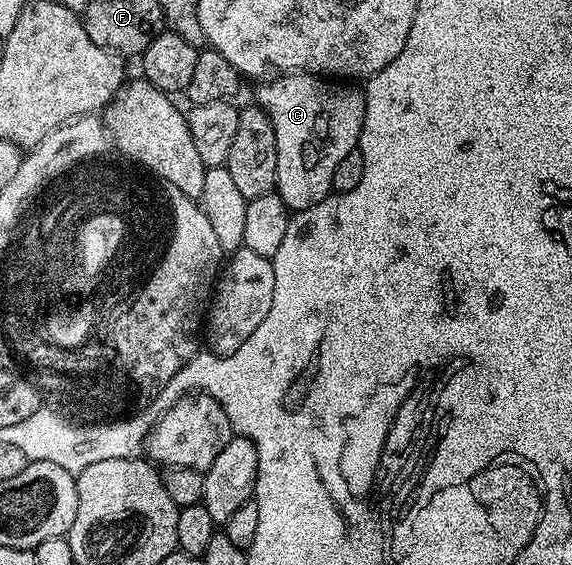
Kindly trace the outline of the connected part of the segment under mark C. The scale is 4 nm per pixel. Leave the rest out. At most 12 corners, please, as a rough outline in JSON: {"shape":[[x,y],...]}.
{"shape":[[280,74],[254,100],[274,126],[290,210],[332,192],[359,145],[363,91]]}

